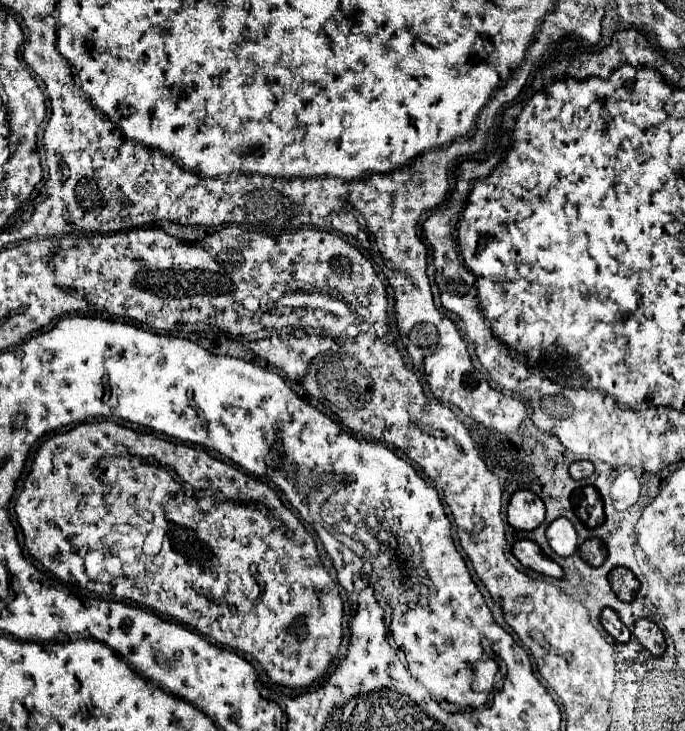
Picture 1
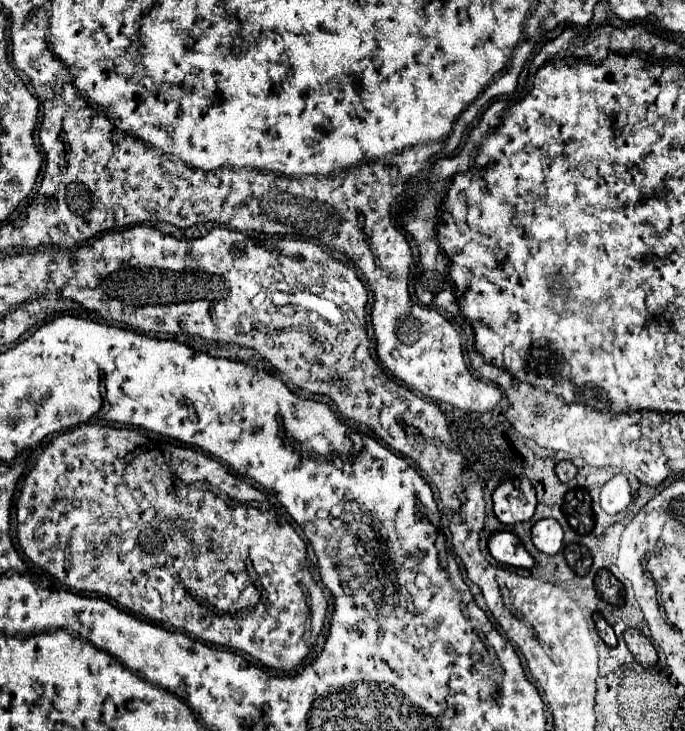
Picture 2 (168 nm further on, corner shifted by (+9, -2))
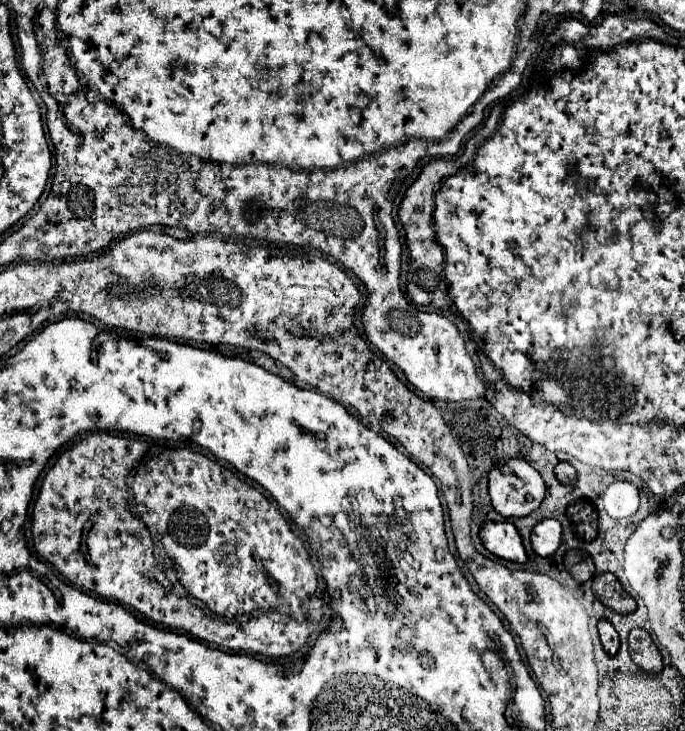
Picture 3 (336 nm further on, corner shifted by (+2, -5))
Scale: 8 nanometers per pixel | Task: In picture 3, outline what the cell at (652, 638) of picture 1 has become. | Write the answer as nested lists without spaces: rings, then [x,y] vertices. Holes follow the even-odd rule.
[[[633,629],[629,633],[631,659],[647,673],[659,673],[663,669],[661,653],[645,629]]]

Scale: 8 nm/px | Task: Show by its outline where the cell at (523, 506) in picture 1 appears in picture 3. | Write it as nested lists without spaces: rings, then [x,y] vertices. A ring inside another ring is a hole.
[[[509,459],[507,471],[493,469],[489,473],[489,495],[503,517],[527,517],[541,505],[545,483],[523,459]]]

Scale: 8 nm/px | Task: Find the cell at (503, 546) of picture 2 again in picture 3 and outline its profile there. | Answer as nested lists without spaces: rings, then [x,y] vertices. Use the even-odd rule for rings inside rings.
[[[503,521],[503,523],[487,523],[481,533],[479,533],[483,545],[487,551],[493,555],[505,559],[505,561],[515,561],[515,563],[527,563],[527,553],[523,549],[523,541],[519,531],[515,529],[513,523]]]

